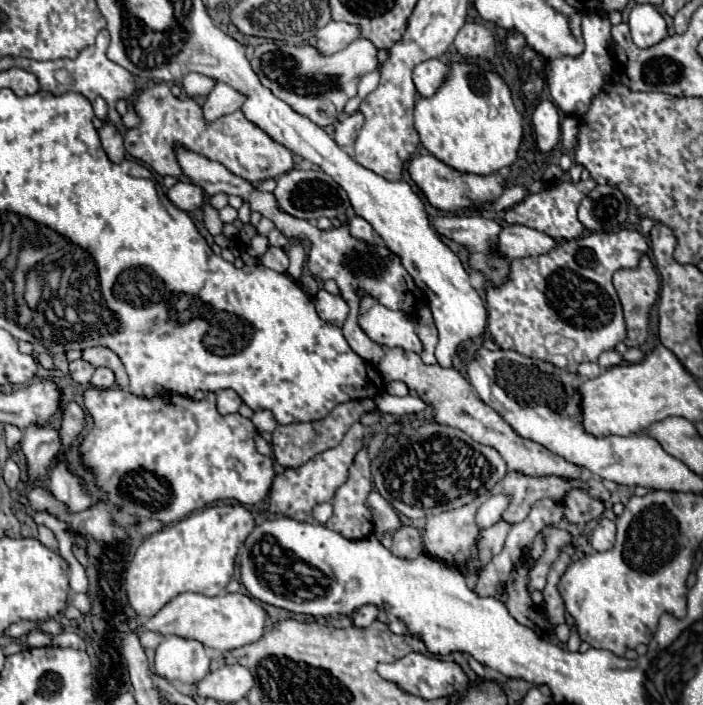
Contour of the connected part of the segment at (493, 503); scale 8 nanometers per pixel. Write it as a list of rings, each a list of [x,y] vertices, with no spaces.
[[[494,495],[494,497],[490,497],[490,499],[478,509],[478,513],[476,513],[476,523],[478,523],[478,527],[490,527],[490,525],[498,523],[502,511],[506,509],[506,505],[508,505],[508,497],[506,497],[506,495]]]

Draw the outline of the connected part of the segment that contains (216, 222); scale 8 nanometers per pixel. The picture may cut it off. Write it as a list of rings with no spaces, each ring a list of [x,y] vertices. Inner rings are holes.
[[[206,203],[206,205],[202,207],[202,213],[204,213],[204,225],[206,225],[206,229],[208,229],[212,235],[222,233],[222,221],[220,221],[220,217],[218,217],[218,211],[216,211],[210,203]]]

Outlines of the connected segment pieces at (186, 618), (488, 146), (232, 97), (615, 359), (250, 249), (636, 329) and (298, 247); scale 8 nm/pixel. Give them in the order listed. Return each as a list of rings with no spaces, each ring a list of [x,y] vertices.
[[[180,593],[178,597],[168,601],[156,615],[146,619],[142,623],[142,629],[160,633],[164,637],[178,635],[178,637],[200,641],[204,647],[210,649],[230,651],[258,641],[264,631],[264,619],[266,619],[264,609],[248,595],[228,593],[228,595],[204,597],[198,593]]]
[[[474,63],[450,65],[450,75],[446,83],[436,91],[436,95],[428,99],[420,97],[416,101],[414,125],[426,151],[458,173],[474,173],[474,175],[498,173],[500,169],[510,167],[516,161],[522,143],[522,117],[514,107],[510,89],[500,79],[500,75],[490,71],[480,71],[480,67]]]
[[[216,83],[208,95],[208,101],[202,107],[204,117],[206,117],[206,121],[216,121],[222,115],[238,111],[242,107],[242,101],[246,101],[246,97],[242,97],[242,93],[238,93],[236,89],[232,89],[226,83]]]
[[[608,350],[606,351],[606,353],[602,354],[599,357],[599,365],[602,368],[609,368],[614,365],[619,365],[622,361],[622,355],[616,352],[615,350]]]
[[[258,233],[256,237],[254,237],[250,243],[247,245],[246,252],[254,257],[257,258],[264,254],[268,249],[268,239],[265,236],[262,236]]]
[[[648,255],[640,257],[636,269],[616,271],[614,287],[624,307],[624,319],[628,329],[624,343],[628,347],[640,347],[648,337],[650,307],[656,303],[660,291],[660,279]]]
[[[299,241],[295,242],[295,244],[287,251],[287,255],[290,262],[287,273],[296,280],[301,277],[306,261],[303,245]]]

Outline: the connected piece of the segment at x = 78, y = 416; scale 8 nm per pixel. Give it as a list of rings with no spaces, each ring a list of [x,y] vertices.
[[[76,403],[62,409],[62,447],[68,447],[84,427],[84,411]]]

